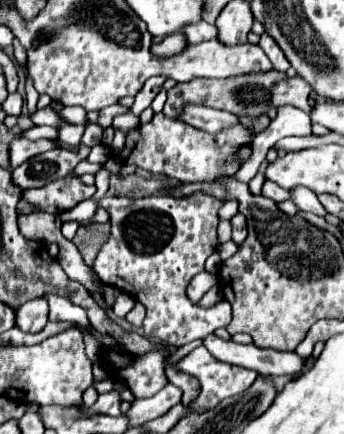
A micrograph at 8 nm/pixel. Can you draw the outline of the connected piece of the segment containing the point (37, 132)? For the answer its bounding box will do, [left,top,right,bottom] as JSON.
[22,126,56,141]

